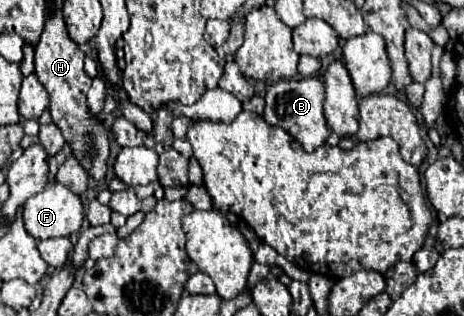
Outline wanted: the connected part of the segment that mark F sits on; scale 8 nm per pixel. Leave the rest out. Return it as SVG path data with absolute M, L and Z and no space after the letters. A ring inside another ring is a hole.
M53 182L49 184L41 194L29 198L23 204L23 222L29 236L35 240L43 238L59 238L59 236L71 236L81 230L83 222L83 204L77 194L73 194L67 186Z

